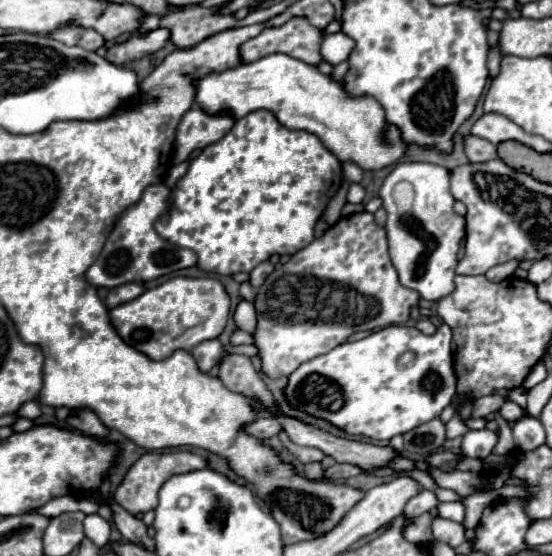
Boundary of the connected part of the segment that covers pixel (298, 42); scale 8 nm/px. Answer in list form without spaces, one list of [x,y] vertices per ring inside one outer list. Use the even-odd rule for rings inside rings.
[[[292,16],[288,22],[284,22],[282,26],[270,26],[270,28],[264,28],[258,36],[246,40],[244,44],[240,44],[238,52],[240,52],[240,62],[244,64],[250,64],[250,62],[256,62],[268,54],[274,54],[274,52],[284,52],[288,56],[294,56],[306,64],[312,64],[312,66],[318,66],[322,62],[322,54],[320,54],[320,44],[324,40],[324,30],[312,26],[308,22],[306,16]]]

